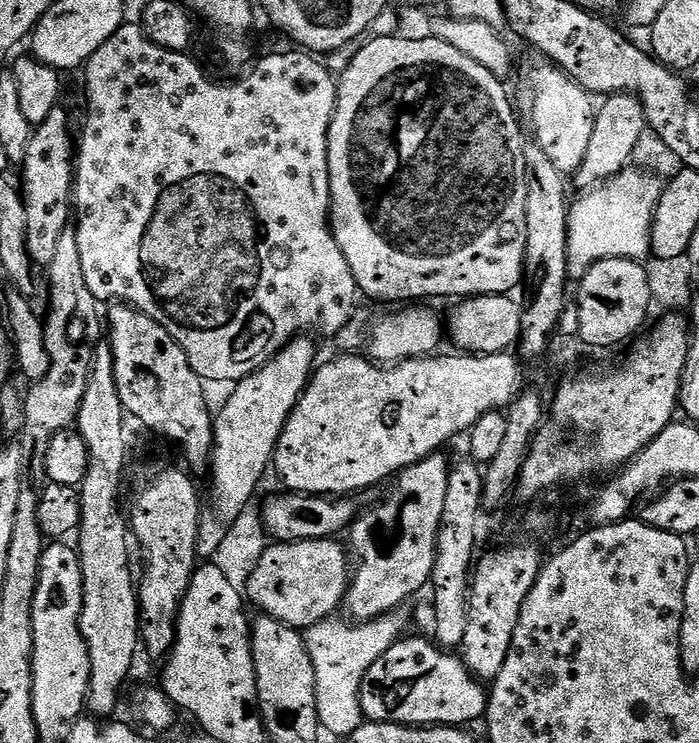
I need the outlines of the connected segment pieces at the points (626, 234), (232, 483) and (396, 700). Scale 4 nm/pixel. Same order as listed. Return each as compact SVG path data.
M637 163L609 185L590 191L567 211L568 218L568 277L579 282L602 258L622 257L642 262L650 252L652 216L659 217L666 207L674 172Z
M304 334L293 339L292 343L286 345L282 351L270 362L266 362L257 370L252 372L245 380L235 381L232 393L228 401L217 411L212 425L212 466L210 469L210 481L212 480L212 501L207 501L206 507L200 514L200 529L196 539L196 554L201 561L208 562L213 559L218 546L225 541L227 531L231 524L238 518L242 510L248 504L253 503L256 487L264 476L264 471L269 471L272 464L272 455L276 453L278 438L286 426L288 416L294 410L294 406L300 400L304 389L308 387L308 381L317 367L316 344L317 341L311 335Z
M401 638L362 678L360 706L365 720L415 726L469 726L488 711L485 685L468 671L459 655L449 654L431 639Z

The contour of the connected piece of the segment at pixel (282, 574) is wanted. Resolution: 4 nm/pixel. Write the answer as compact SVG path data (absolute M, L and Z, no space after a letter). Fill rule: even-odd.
M325 538L269 545L246 584L244 594L247 601L265 615L297 630L310 629L329 619L335 613L333 611L341 607L350 579L347 549L336 542L335 539Z

